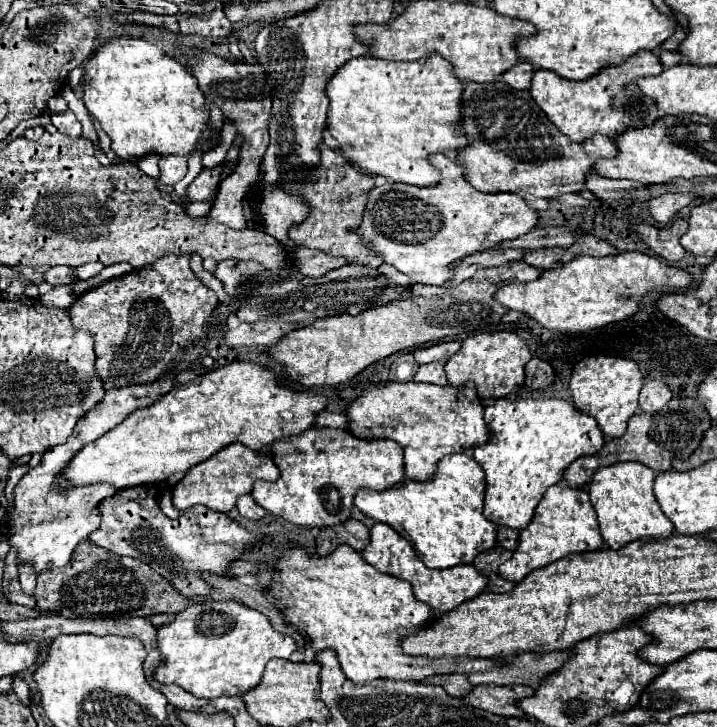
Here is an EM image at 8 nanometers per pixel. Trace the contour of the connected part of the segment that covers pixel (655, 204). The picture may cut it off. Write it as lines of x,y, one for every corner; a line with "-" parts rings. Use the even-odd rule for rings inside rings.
666,194
666,196
658,196
652,198
648,202
648,212
650,216
660,224
666,226
668,222
672,222
676,218
676,214
686,208
692,202
692,196
684,196
684,194

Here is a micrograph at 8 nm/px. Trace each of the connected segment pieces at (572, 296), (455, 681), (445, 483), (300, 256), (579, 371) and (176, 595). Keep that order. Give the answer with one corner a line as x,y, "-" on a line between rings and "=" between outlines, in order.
622,252
608,258
580,256
556,270
544,270
534,282
508,282
496,292
496,300
510,310
522,310
538,324
560,332
586,332
612,322
632,318
642,298
650,292
662,294
684,290
692,284
686,270
664,264
660,258
642,252
=
450,674
450,676
436,676
436,678
426,678
426,684
440,684
450,696
456,698
464,698
466,694
470,694
474,690
474,686
468,682
468,678
464,678
462,674
=
450,454
448,458
442,458
436,478
432,482
412,482
406,480
402,486
396,486
386,492
376,490
360,490
356,494
356,508
366,514
368,518
392,526
398,534
408,538
420,556
420,560
428,568
444,570
458,564
472,564
474,558
480,552
494,550
498,546
498,526
484,518
484,470
482,466
468,454
=
296,248
294,258
296,258
296,264
292,266
292,270
302,272
304,276
314,276
314,278
320,278
326,272
348,264
348,260
342,256
332,256
312,248
=
586,356
580,360
570,376
570,390
574,406
598,420
602,432
608,438
620,438
626,430
628,418
638,412
638,394
644,384
644,376
636,362
614,356
=
88,538
76,546
68,566
42,570
38,574
34,598
36,598
36,606
40,610
54,610
64,618
114,618
114,620
140,618
140,616
146,618
148,614
178,614
192,602
192,598
184,598
178,590
172,588
172,584
166,578
158,576
144,562
140,562
136,558
112,554
112,552
96,546

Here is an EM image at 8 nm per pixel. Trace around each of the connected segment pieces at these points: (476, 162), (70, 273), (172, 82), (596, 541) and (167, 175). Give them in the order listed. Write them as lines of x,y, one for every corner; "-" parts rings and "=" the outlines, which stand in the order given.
470,82
464,86
464,102
462,102
464,118
462,126
470,138
470,146
456,152
456,158
468,170
468,182
486,194
512,192
518,196
542,196
542,198
558,198
564,194
580,194
584,188
586,176
594,174
594,162
598,158
616,158
618,150
612,138
608,136
592,136
584,144
568,142
568,138
548,120
548,116
540,110
540,106
532,100
530,92
512,90
506,82
490,82
478,84
=
52,266
46,274
44,274
46,282
60,286
60,284
76,284
78,276
76,270
72,266
=
114,38
106,42
104,48
100,48
94,54
94,66
96,70
84,74
84,104
88,112
100,120
104,132
112,140
112,150
120,160
140,160
148,154
160,154
160,156
190,156
198,146
202,148
202,154
212,150
218,144
220,130
210,132
210,142
204,146
200,144
200,138
204,130
210,126
210,110
206,106
204,94
198,88
196,78
190,74
186,66
182,66
178,60
164,54
158,46
142,40
142,38
=
560,482
560,486
548,488
540,506
536,508
536,518
532,518
528,528
520,532
518,548
514,550
512,558
498,568
498,572
504,580
520,582
536,568
548,566
568,554
592,552
600,550
602,546
604,540
598,528
598,516
590,504
588,492
584,488
570,488
568,484
=
160,158
160,182
174,186
186,176
186,158

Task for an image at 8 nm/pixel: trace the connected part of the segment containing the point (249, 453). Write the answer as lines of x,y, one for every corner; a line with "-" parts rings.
230,444
228,448
216,452
212,458
208,458
202,464
196,464
186,472
182,482
178,482
172,490
172,502
178,510
186,510
194,504
204,504
218,512
230,512
236,506
238,496
250,494
256,480
268,480
276,482
280,476
280,470
274,462
274,458
264,456
256,450
250,450
244,444

